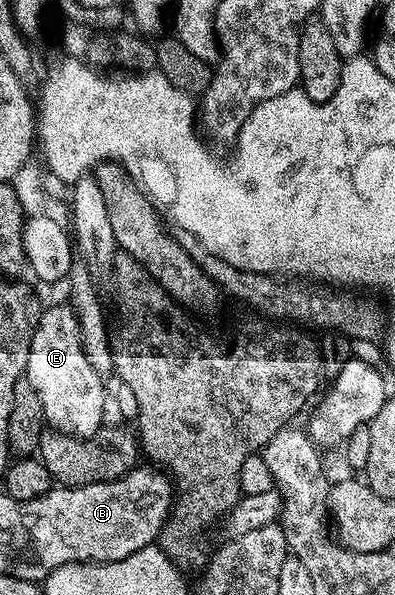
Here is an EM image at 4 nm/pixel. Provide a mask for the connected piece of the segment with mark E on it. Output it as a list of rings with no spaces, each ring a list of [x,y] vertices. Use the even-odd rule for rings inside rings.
[[[69,304],[54,305],[51,309],[50,306],[43,308],[40,323],[32,335],[32,347],[28,351],[24,377],[30,381],[40,397],[45,424],[49,428],[58,429],[79,439],[93,437],[99,429],[103,428],[102,416],[106,413],[106,389],[102,386],[104,379],[94,370],[92,363],[88,363],[88,355],[84,355],[78,314]]]

